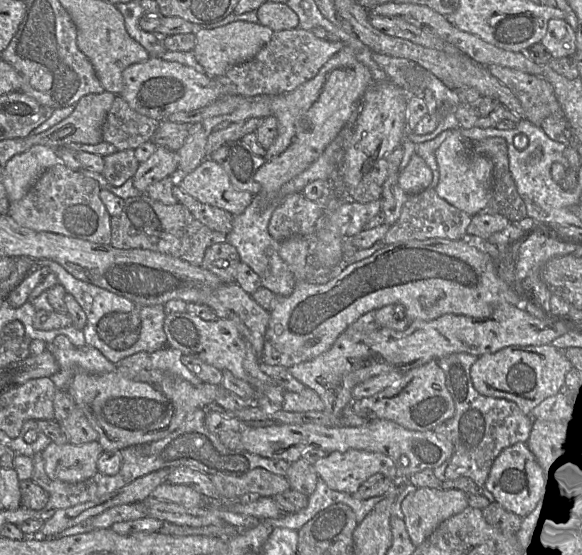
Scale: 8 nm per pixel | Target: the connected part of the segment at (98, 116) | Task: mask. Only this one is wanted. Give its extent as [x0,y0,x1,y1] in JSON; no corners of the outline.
[30,91,116,149]

